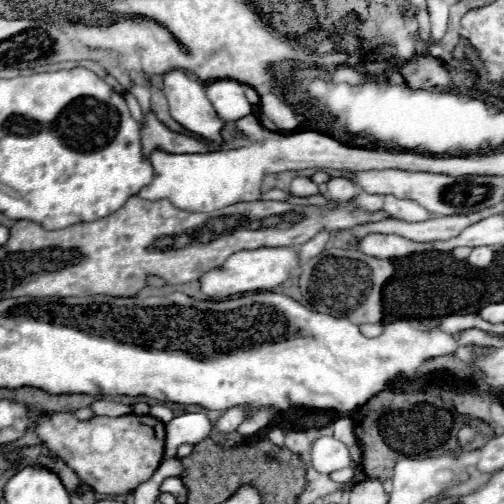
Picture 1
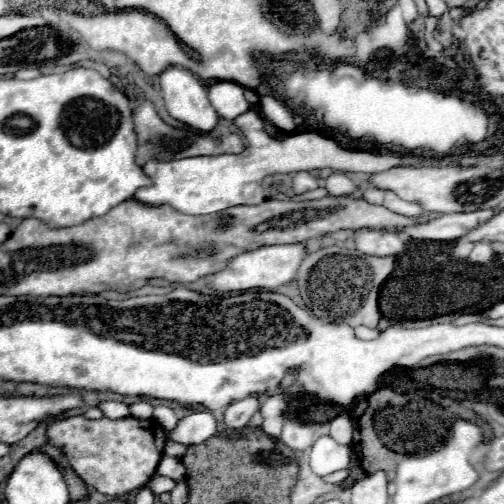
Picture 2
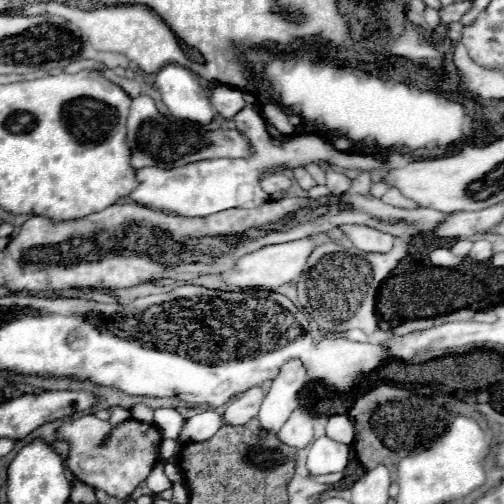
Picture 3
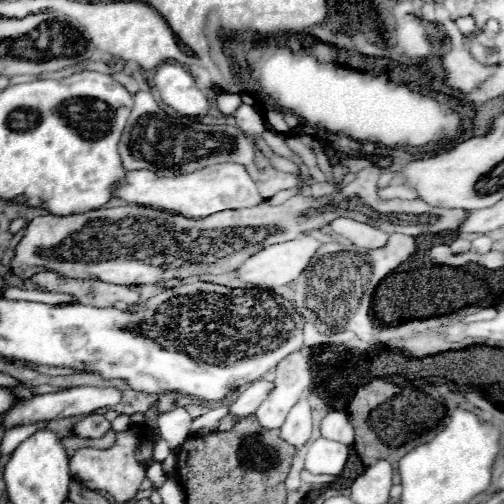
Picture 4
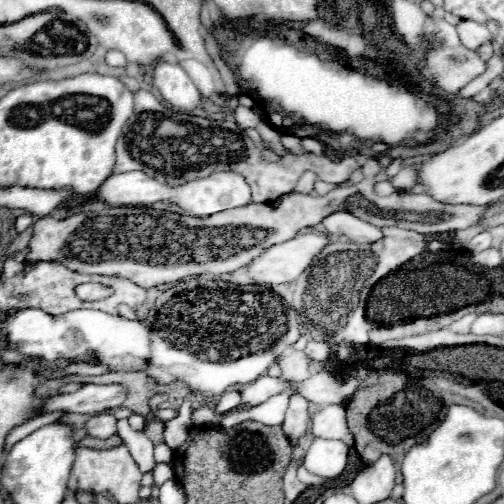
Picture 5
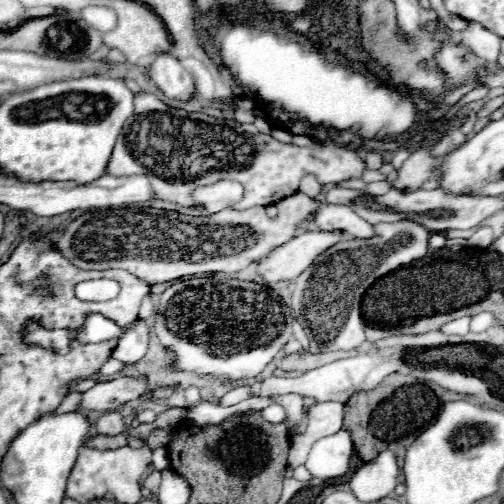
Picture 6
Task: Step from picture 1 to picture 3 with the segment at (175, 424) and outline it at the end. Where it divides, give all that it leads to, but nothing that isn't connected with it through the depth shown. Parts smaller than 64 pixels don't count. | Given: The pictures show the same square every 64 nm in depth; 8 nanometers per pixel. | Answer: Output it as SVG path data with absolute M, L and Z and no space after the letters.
M204 410L186 420L182 430L182 442L204 442L212 438L222 426L222 416L216 410Z

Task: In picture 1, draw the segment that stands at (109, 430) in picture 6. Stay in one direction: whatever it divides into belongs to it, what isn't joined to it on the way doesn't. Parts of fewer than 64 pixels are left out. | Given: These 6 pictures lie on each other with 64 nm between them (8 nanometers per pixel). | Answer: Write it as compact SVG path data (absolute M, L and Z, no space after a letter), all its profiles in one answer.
M44 414L36 426L38 436L42 442L56 454L60 456L78 476L80 480L94 488L98 494L106 496L118 496L118 494L128 494L132 492L138 484L146 482L158 464L164 458L164 424L152 416L118 416L118 418L108 418L108 416L96 416L92 420L78 420L72 414Z

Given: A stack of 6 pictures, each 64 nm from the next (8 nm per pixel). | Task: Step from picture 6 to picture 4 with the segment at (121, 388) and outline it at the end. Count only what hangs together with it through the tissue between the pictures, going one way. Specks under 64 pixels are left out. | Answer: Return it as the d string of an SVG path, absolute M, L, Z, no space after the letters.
M80 386L80 388L70 388L64 392L52 392L52 394L40 394L40 396L32 396L30 400L22 400L20 404L16 404L16 408L12 408L2 422L12 428L18 424L28 424L28 422L38 422L38 420L56 420L56 418L64 418L64 416L80 416L80 414L94 414L98 410L104 408L112 408L120 402L122 392L118 388L96 388L96 386Z

